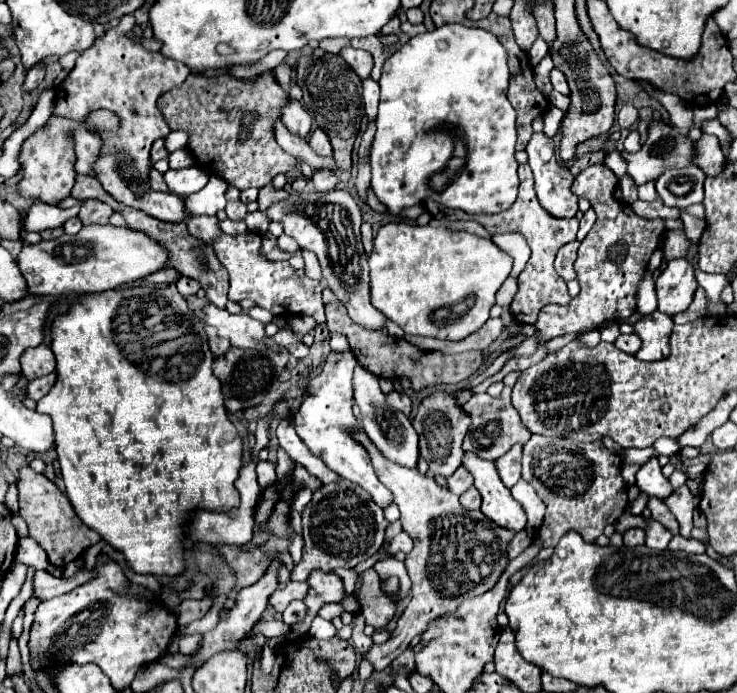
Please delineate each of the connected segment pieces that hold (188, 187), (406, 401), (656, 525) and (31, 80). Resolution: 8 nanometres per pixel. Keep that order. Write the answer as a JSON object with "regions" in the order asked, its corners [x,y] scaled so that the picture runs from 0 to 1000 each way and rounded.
{"regions":[[[[258,240],[247,245],[228,245],[223,257],[225,257],[228,271],[247,283],[258,283],[282,266],[282,251],[271,245],[269,240]]],[[[529,566],[529,569],[524,571],[524,577],[526,577],[526,583],[529,583],[529,586],[540,589],[540,592],[543,592],[543,595],[548,595],[551,600],[554,600],[554,597],[556,597],[556,592],[559,592],[559,577],[556,577],[556,571],[554,571],[554,569]]],[[[882,750],[882,759],[877,762],[877,788],[887,794],[904,794],[909,779],[912,779],[912,768],[904,765],[896,753]]],[[[52,89],[41,104],[38,104],[38,110],[35,110],[35,118],[33,118],[33,130],[46,130],[57,115],[60,115],[60,110],[62,110],[62,98],[60,98],[60,92],[57,89]]]]}

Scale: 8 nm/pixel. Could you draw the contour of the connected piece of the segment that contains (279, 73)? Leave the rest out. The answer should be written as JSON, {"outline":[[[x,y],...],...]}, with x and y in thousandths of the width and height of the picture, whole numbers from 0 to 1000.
{"outline":[[[380,92],[380,95],[372,101],[372,113],[374,113],[374,118],[377,118],[385,130],[393,130],[393,124],[396,124],[396,98],[388,95],[388,92]]]}

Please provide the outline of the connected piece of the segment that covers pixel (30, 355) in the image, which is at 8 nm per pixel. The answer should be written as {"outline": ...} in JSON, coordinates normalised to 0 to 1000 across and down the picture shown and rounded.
{"outline":[[[56,496],[49,502],[38,502],[27,517],[28,537],[38,548],[49,548],[75,535],[76,518],[68,501]]]}

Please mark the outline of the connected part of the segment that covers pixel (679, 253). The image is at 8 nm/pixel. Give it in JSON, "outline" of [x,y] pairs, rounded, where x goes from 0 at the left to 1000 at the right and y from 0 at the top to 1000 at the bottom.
{"outline":[[[820,237],[801,240],[787,248],[779,260],[779,280],[792,283],[801,289],[803,300],[809,303],[809,323],[795,338],[787,352],[782,392],[784,407],[790,413],[787,424],[768,442],[738,442],[735,453],[730,456],[727,473],[733,476],[730,485],[738,491],[811,473],[822,465],[844,465],[863,450],[863,421],[879,387],[879,378],[890,358],[898,352],[901,375],[931,372],[936,361],[936,346],[928,335],[925,317],[877,317],[863,312],[852,294],[841,294],[833,286],[833,274],[839,268],[839,257],[828,242]]]}

